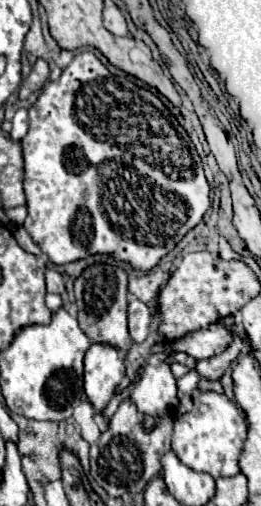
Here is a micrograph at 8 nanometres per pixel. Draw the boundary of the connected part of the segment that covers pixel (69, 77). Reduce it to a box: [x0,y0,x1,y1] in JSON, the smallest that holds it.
[21,51,211,271]

